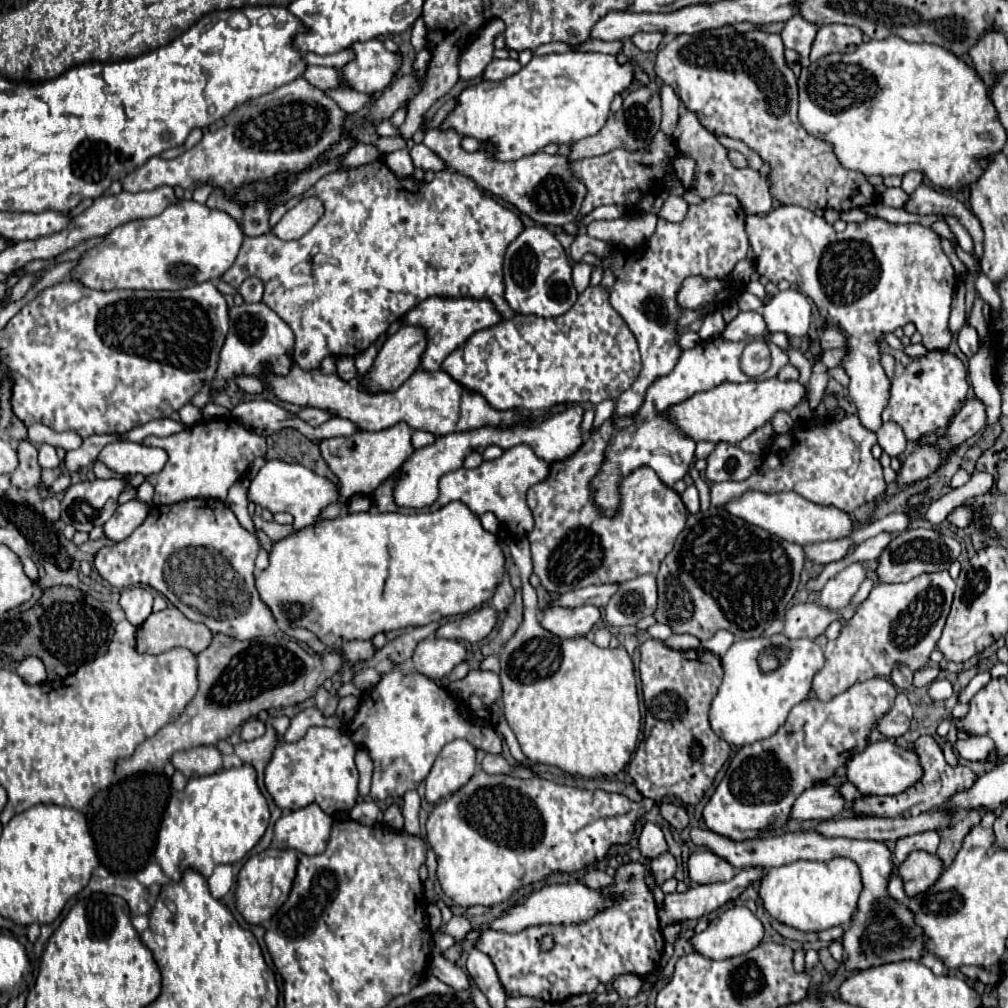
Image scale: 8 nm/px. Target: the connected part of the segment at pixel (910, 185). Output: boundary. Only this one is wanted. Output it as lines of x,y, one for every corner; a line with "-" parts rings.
907,172
907,176
903,176
901,188
903,188
907,194
911,194
921,182
923,182
923,174
921,174
921,172

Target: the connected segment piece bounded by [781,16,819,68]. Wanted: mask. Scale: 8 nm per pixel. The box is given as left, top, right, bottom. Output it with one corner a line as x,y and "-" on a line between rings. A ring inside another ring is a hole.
795,16
795,18
791,18
791,20
785,22
785,28
781,32
785,48
791,48
791,50
795,50
795,52
801,54
802,68
808,68
809,64
811,64
809,52
811,52
811,44
815,40
817,30
819,30
817,24
805,20
803,16

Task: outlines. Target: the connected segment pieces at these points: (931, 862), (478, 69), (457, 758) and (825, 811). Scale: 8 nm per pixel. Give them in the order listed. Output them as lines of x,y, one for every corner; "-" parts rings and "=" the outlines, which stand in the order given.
911,852
903,864
895,866
895,874
903,880
903,890
907,896
915,896
925,892
935,884
943,870
943,862
927,852
=
493,18
489,20
465,46
463,54
461,54
461,62
459,62
459,78
469,82
469,80
477,80
485,66
491,62
493,58
493,42
499,34
503,34
505,24
501,18
=
453,740
443,746
425,780
425,798
439,802
457,792
477,768
475,748
467,740
=
835,786
807,788
791,808
791,818
795,820
829,820
841,814
845,808
845,798

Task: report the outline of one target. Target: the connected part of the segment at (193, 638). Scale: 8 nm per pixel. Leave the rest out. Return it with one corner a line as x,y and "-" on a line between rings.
175,606
153,612
137,630
137,650
161,654
171,648
187,648
193,654
203,652
213,640
213,632
199,622
187,620

